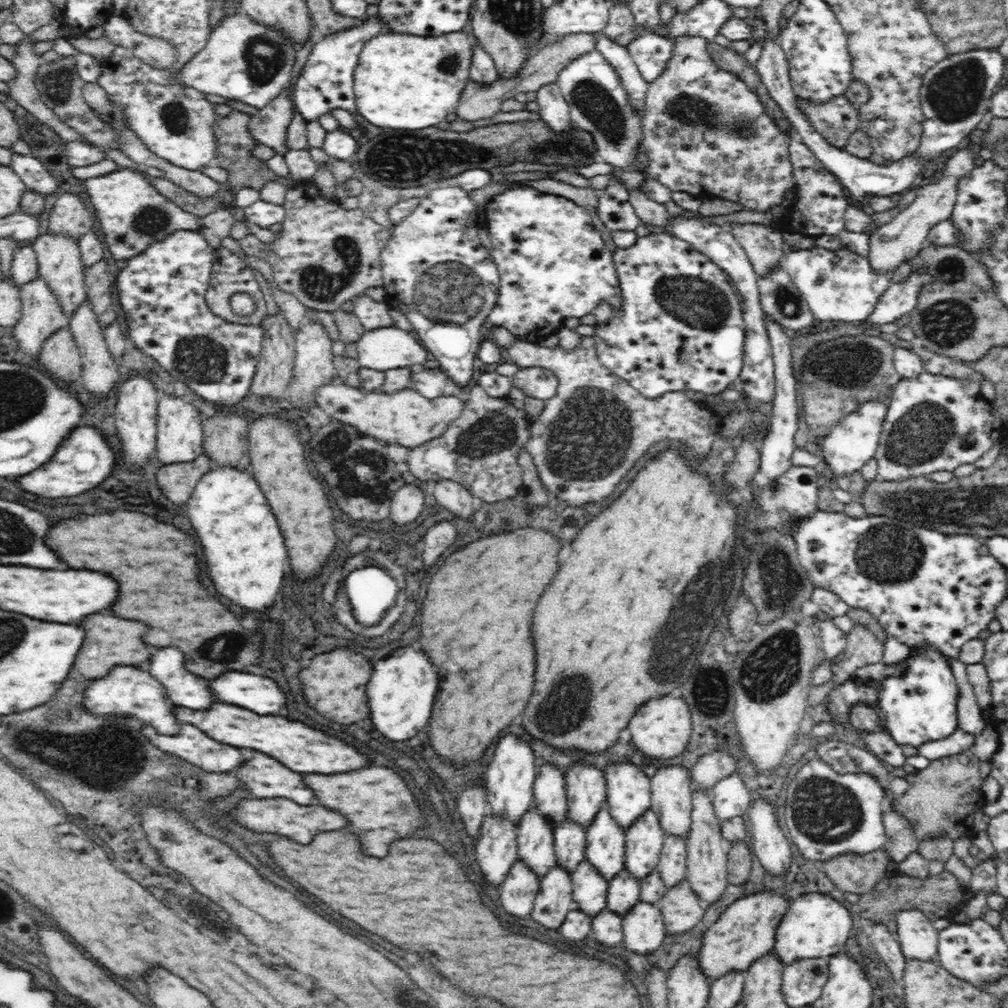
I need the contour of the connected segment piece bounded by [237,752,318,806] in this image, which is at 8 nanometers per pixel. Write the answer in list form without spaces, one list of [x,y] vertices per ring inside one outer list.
[[[252,752],[250,766],[237,770],[238,778],[248,786],[248,792],[258,799],[290,799],[301,805],[318,804],[312,788],[304,784],[302,774],[290,770],[278,760]]]

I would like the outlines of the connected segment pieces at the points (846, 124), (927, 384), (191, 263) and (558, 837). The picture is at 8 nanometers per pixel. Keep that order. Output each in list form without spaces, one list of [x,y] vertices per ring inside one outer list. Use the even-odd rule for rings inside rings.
[[[846,96],[818,107],[799,98],[799,108],[809,116],[814,129],[830,147],[843,149],[850,136],[859,130],[859,108],[854,107]]]
[[[974,370],[974,380],[957,380],[956,378],[948,378],[948,376],[942,376],[940,374],[929,374],[924,372],[918,377],[914,378],[902,378],[898,384],[894,387],[894,392],[891,393],[890,401],[888,401],[888,412],[886,412],[885,422],[882,424],[882,432],[880,436],[880,443],[875,454],[878,467],[878,477],[884,480],[899,481],[907,479],[908,477],[924,475],[928,476],[931,472],[940,472],[940,470],[948,470],[953,472],[955,468],[958,468],[960,464],[972,464],[976,462],[981,456],[984,456],[994,444],[999,443],[1000,436],[1004,427],[1004,420],[1001,416],[1001,412],[993,405],[988,399],[980,394],[980,383],[984,381],[982,375],[976,374]]]
[[[200,232],[173,233],[168,239],[126,260],[126,267],[118,273],[116,287],[128,323],[127,338],[134,346],[156,359],[160,368],[166,369],[178,382],[186,384],[206,402],[236,404],[251,388],[265,330],[261,324],[227,321],[208,307],[205,296],[211,281],[214,251]]]
[[[569,817],[554,829],[555,864],[561,864],[572,874],[573,868],[585,859],[586,828]]]

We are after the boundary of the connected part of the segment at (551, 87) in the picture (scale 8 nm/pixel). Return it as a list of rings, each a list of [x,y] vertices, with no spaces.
[[[556,83],[546,84],[536,92],[536,104],[540,107],[538,113],[545,118],[549,128],[559,133],[570,132],[573,127],[570,108]]]

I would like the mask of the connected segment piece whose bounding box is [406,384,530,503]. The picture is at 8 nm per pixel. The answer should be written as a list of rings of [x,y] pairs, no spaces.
[[[478,384],[471,388],[469,397],[462,414],[441,437],[408,451],[409,470],[422,481],[454,480],[470,491],[477,501],[493,503],[515,497],[523,492],[518,454],[530,438],[528,414],[502,397],[492,398]]]

